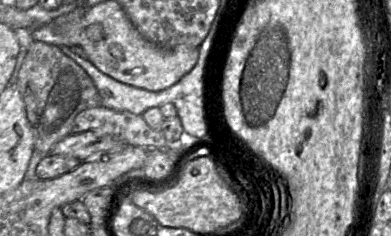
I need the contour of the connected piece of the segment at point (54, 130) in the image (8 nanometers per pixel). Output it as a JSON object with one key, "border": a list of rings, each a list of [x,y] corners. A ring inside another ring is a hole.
{"border":[[[45,42],[32,43],[19,71],[16,85],[22,98],[26,92],[34,95],[37,108],[34,149],[45,155],[51,152],[56,143],[73,133],[74,120],[81,111],[102,106],[101,97],[88,73],[66,56],[60,47]]]}

